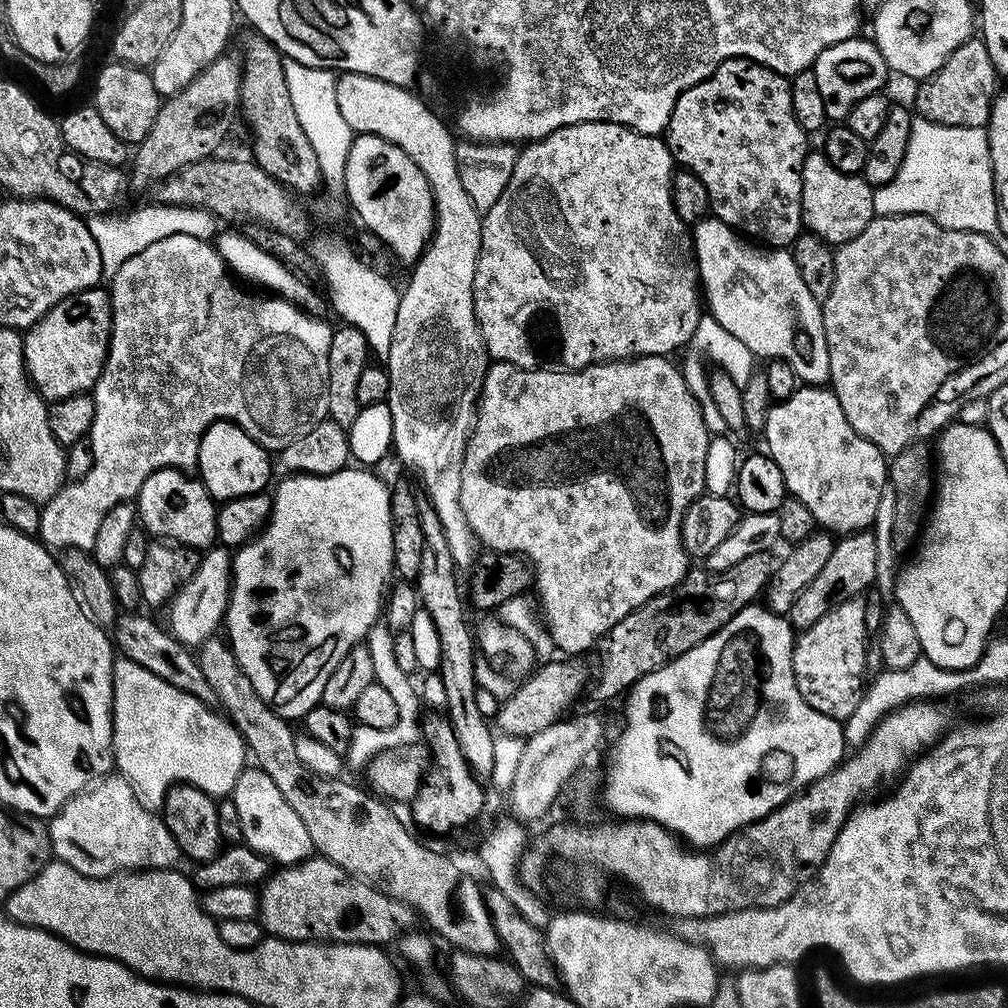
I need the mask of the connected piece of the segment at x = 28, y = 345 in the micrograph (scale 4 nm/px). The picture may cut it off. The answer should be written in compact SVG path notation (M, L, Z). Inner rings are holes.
M104 286L70 294L23 333L24 368L45 402L91 393L104 373L112 333L112 298Z

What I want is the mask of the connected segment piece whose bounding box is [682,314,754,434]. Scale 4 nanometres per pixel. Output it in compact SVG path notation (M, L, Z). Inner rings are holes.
M711 314L701 315L698 326L694 330L690 341L690 348L694 351L685 358L682 363L682 371L684 380L690 386L690 390L694 394L694 398L699 402L700 409L704 415L704 421L708 427L709 433L720 434L725 431L722 422L722 413L718 410L717 403L711 400L710 386L708 385L709 369L704 369L704 360L713 360L715 367L724 371L737 383L739 388L747 385L747 380L751 378L754 371L754 353L746 346L746 342L742 342L742 338L734 338L734 334L730 334L730 330L726 330L726 326L722 326L722 322L718 322Z

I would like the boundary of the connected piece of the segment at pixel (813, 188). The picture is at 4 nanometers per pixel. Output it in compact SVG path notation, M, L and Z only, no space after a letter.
M809 151L802 166L802 214L800 219L809 233L826 243L839 246L858 238L874 217L874 189L864 181L863 175L843 172L824 156L823 151Z

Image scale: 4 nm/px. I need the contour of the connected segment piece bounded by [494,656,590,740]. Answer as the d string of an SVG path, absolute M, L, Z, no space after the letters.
M579 657L552 658L545 661L530 678L526 679L513 689L511 697L499 705L494 717L494 724L500 728L501 733L507 736L516 736L528 739L546 726L556 723L563 717L563 712L580 694L582 688L587 687L590 680L587 666Z

